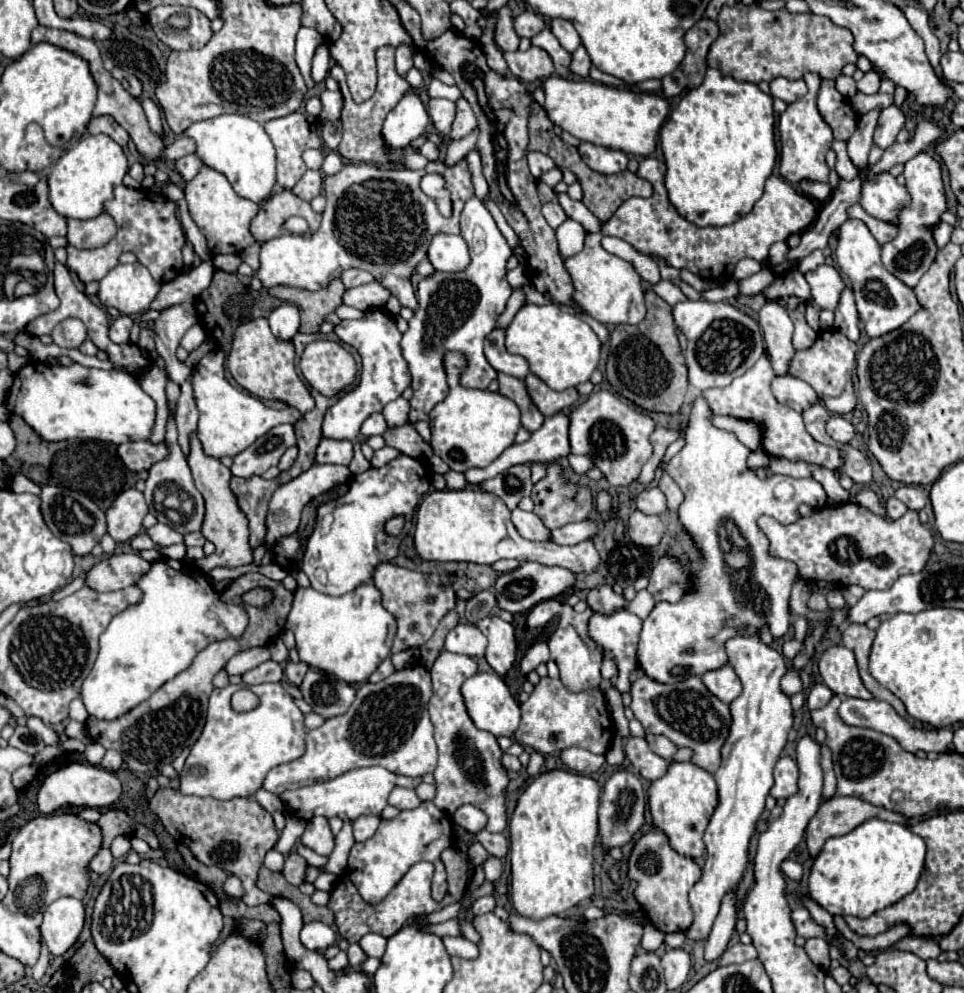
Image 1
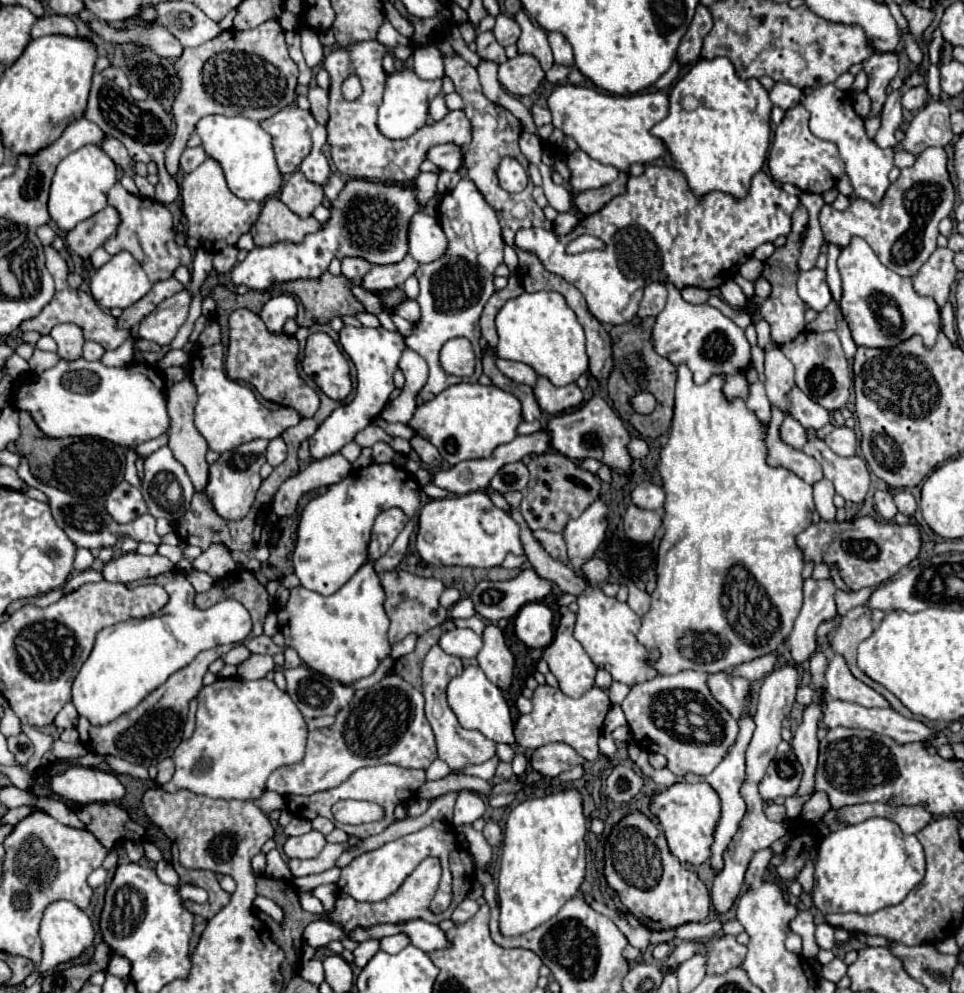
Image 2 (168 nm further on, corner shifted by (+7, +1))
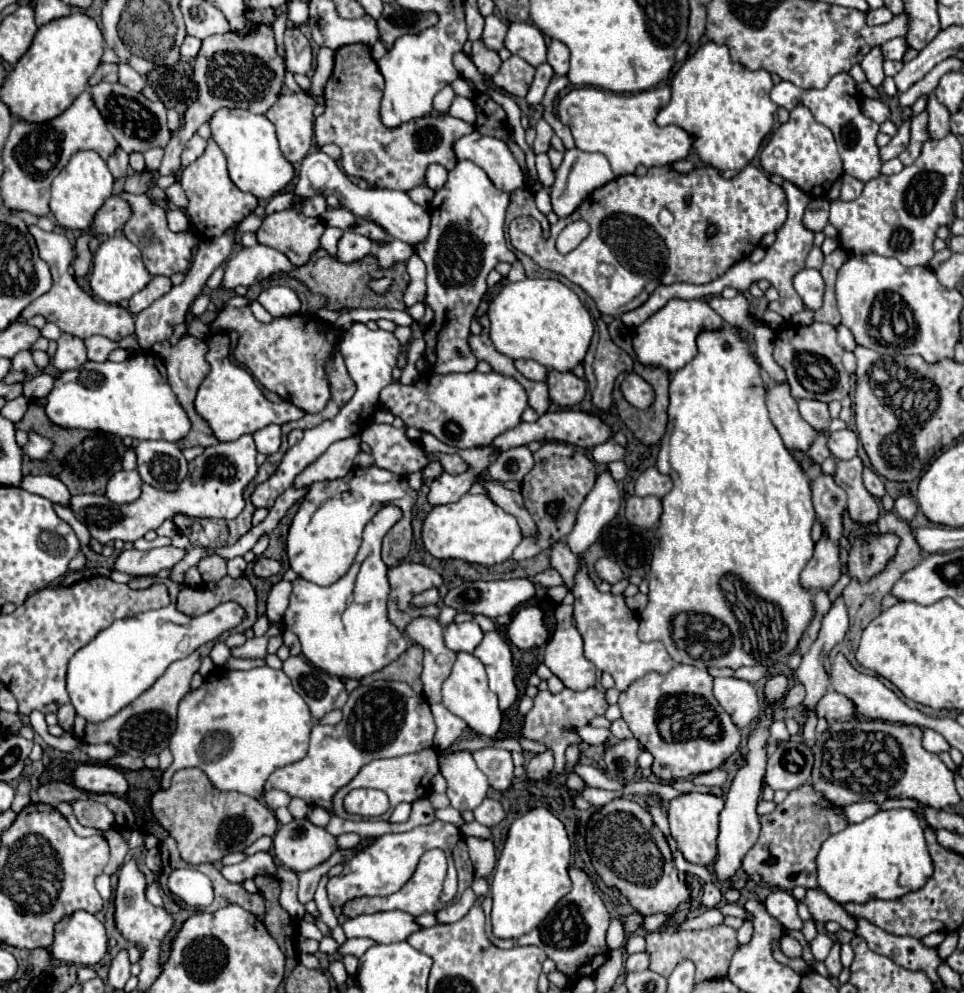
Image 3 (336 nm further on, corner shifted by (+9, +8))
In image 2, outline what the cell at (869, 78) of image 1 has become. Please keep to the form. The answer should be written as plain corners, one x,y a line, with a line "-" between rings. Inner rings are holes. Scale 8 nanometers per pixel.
858,93
856,95
856,101
854,101
854,109
856,109
856,113
860,115
860,117
868,117
868,113
870,113
870,109
872,109
872,101
870,101
870,97
866,95
866,93

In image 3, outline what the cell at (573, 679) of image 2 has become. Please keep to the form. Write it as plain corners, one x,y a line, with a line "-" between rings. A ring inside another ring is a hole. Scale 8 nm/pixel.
572,606
556,608
556,630
546,644
544,664
570,690
586,690
596,684
596,668
582,654
582,636
572,620

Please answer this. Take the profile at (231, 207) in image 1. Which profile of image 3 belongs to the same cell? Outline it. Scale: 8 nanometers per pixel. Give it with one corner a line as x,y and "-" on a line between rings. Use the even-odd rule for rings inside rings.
208,140
206,152
192,164
182,170
180,184
188,196
186,214
194,226
196,236
200,238
216,238
228,230
232,230
238,222
242,222
250,212
256,210
258,200
252,194
244,194
234,186
226,172
224,152
216,146
214,140

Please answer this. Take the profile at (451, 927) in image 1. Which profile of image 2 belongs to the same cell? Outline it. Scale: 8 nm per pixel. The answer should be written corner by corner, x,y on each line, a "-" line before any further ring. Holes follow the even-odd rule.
400,933
400,935
394,935
394,937
384,937
384,939
380,941
380,951
386,951
386,953
394,955
394,953
402,951
406,945
408,945
408,941
406,941
406,937
402,937
402,933

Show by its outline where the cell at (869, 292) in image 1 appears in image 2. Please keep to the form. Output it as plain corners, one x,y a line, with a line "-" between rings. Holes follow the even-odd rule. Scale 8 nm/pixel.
854,237
854,241
842,249
840,259
838,259
838,269
840,269
840,277
842,277
842,299
840,299
840,307
842,307
842,315
846,319
846,323
850,325
852,331
852,339
856,345
860,347
894,347
900,345
904,341
908,341
914,335
920,335
924,341
926,349
932,349
932,345
936,343
936,337
940,333
940,311
938,305
932,297
922,297
914,291
912,287
912,279
910,277
902,277
894,271
890,271
888,267
884,267
880,263
880,259
876,257
876,253
872,251
872,247
862,241
860,237
-
878,297
890,297
896,307
902,313
902,327
900,329
892,329
886,327
880,319
880,315
876,313
876,299

